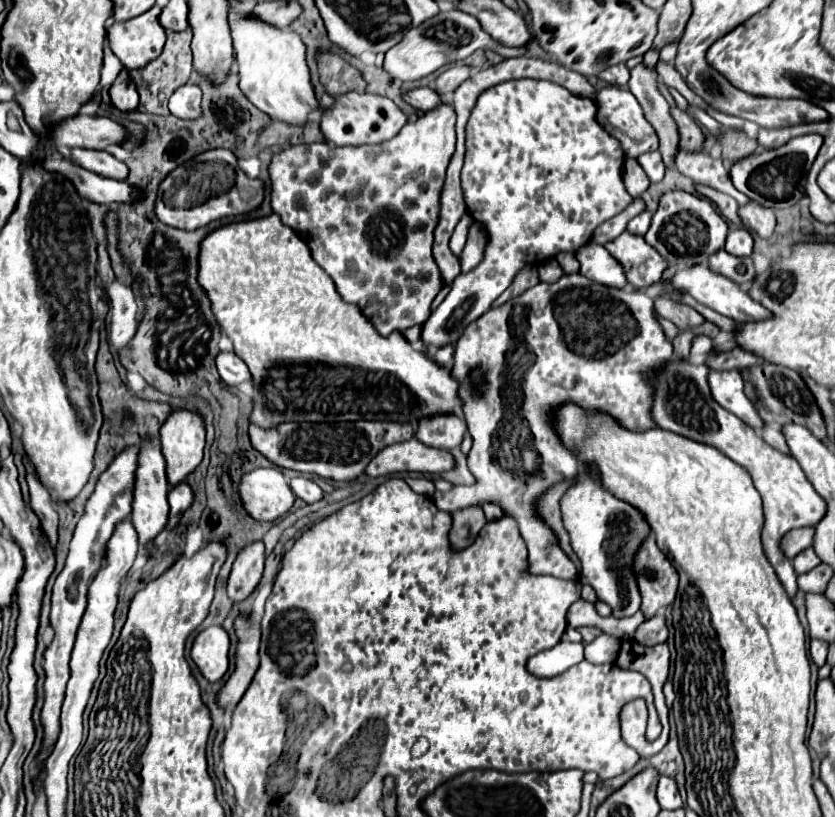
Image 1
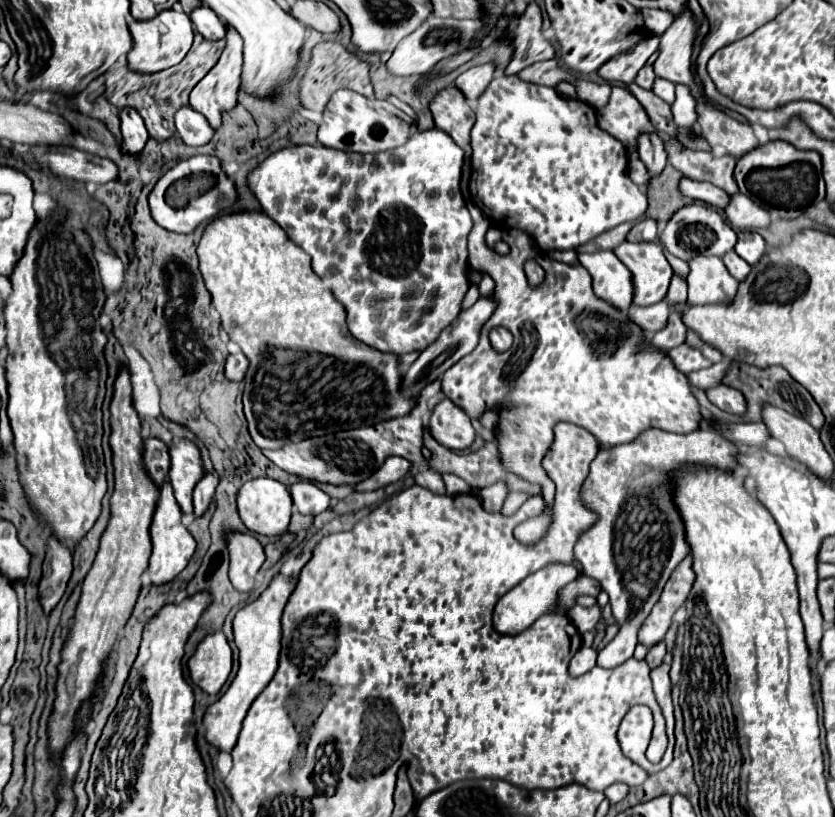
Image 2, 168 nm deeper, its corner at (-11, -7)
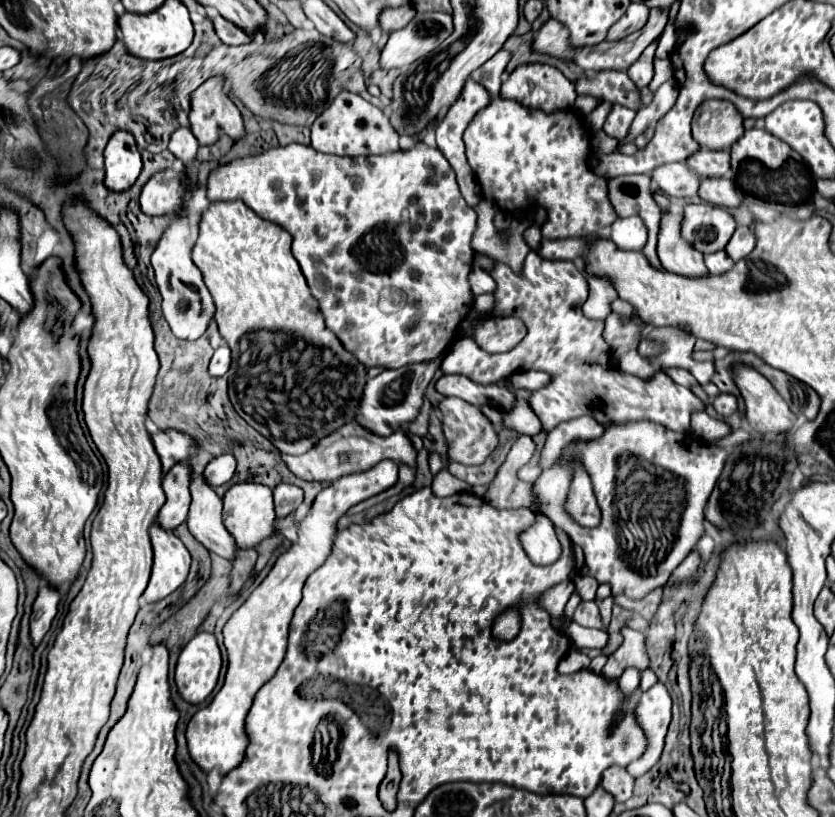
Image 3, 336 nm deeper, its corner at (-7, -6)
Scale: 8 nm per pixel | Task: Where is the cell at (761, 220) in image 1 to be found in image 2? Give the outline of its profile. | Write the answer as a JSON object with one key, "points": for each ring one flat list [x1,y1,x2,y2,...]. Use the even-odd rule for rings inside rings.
{"points":[[739,194,731,198,729,208,725,210,727,220,735,226,735,228,743,228,743,230,757,230,757,228,769,228,771,224,771,216,769,212,755,204,751,198]]}

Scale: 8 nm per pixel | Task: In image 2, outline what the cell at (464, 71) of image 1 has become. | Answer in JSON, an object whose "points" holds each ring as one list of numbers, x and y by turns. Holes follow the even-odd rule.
{"points":[[481,64,481,66,469,68,467,72,463,72,455,80,455,86,465,94,467,102,475,106,477,98,483,94,483,90,493,80,493,76,495,76,495,64]]}

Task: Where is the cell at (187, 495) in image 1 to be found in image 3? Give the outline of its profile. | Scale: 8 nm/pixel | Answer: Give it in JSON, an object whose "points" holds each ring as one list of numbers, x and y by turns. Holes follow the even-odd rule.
{"points":[[225,453,225,455,219,455,215,457,207,467,205,467,205,481,213,487,217,485,223,485,227,481,231,481,231,477,235,475,235,457,231,453]]}

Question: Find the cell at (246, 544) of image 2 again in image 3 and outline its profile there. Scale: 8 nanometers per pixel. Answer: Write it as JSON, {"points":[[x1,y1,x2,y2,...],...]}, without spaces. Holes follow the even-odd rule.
{"points":[[191,475,189,483,191,491,191,507,187,515,187,529,189,533,211,553,217,553,225,559,233,559,237,553,235,543,231,543,231,535,223,531,221,521,221,497,205,483,203,477]]}

